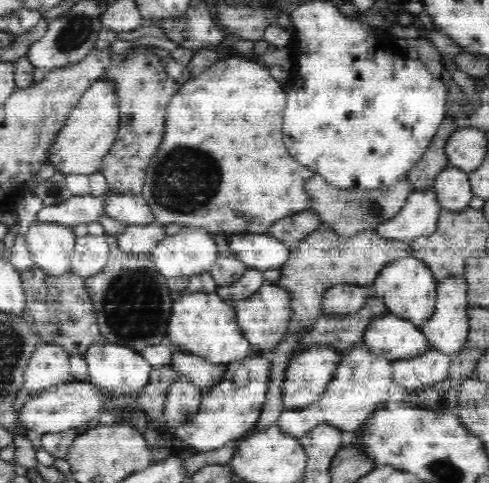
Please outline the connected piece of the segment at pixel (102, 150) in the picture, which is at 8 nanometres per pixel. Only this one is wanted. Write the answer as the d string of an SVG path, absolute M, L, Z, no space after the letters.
M102 78L101 81L94 82L73 107L63 129L58 132L55 143L48 151L48 163L53 164L58 173L66 176L90 176L92 173L100 172L104 157L108 155L117 139L119 123L118 100L114 86L106 82L106 78Z

